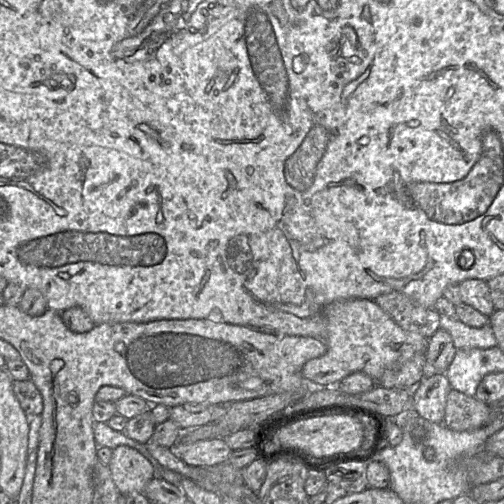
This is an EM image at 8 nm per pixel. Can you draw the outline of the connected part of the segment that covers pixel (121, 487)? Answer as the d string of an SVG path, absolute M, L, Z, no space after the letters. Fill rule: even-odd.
M120 445L112 450L108 467L115 486L123 496L143 493L155 477L151 462L136 449Z

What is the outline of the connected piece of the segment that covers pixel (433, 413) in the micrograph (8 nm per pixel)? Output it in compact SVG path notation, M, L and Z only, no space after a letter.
M445 374L423 378L412 390L412 410L430 422L443 423L447 395L451 389Z

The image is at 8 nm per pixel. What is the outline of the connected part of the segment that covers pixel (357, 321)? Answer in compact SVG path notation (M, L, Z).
M354 298L336 301L324 308L323 317L326 322L324 342L327 351L324 355L307 361L302 368L303 377L315 387L334 387L343 378L354 372L366 373L377 382L396 361L409 359L416 353L426 353L428 348L428 338L402 329L374 300Z

